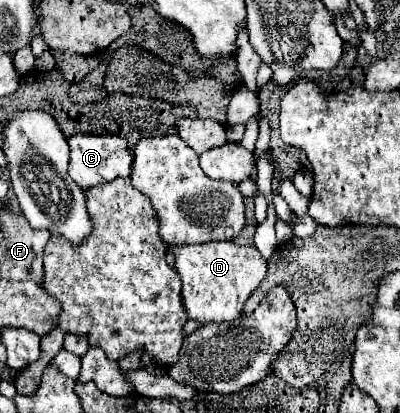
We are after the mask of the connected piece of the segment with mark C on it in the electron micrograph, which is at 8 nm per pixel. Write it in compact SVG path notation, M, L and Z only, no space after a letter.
M75 134L67 138L69 148L71 148L71 160L69 160L69 176L83 188L91 188L95 184L119 178L119 176L129 176L131 174L131 162L133 156L127 152L127 140L115 134Z

